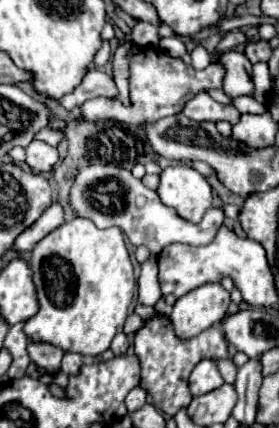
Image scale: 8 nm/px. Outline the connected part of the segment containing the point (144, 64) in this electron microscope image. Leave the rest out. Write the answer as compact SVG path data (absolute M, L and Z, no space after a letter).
M142 47L130 59L130 103L124 105L119 99L97 97L84 102L78 121L120 121L128 125L148 125L162 117L176 115L184 105L196 97L196 93L208 89L222 89L224 69L218 63L210 63L206 69L196 71L192 65L184 65L182 59L170 57L154 47Z

